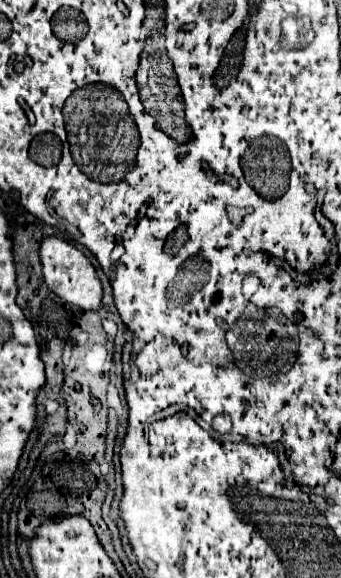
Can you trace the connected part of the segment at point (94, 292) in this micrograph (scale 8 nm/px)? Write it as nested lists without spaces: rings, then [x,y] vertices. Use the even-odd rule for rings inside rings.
[[[56,236],[44,238],[42,248],[40,248],[40,258],[42,258],[42,272],[48,288],[56,292],[62,300],[80,306],[82,310],[100,310],[102,308],[102,282],[96,276],[94,266],[90,260],[80,252],[76,246],[72,246],[66,240],[60,240]]]

